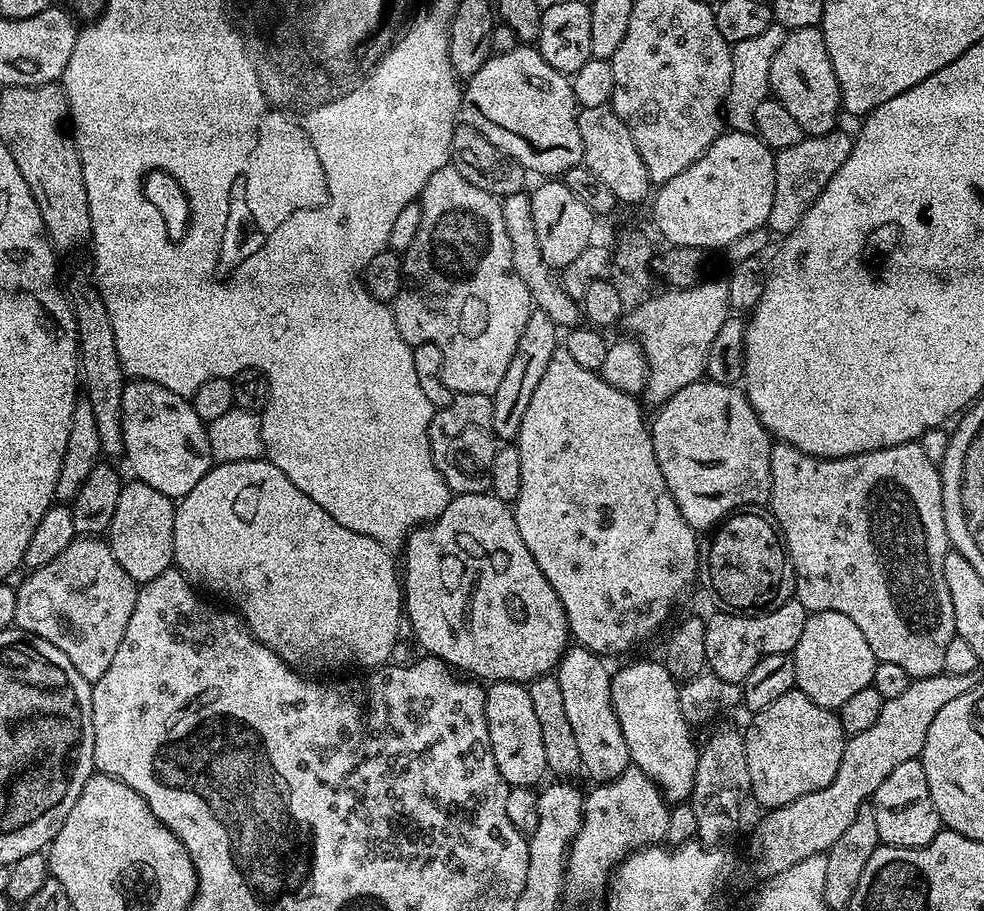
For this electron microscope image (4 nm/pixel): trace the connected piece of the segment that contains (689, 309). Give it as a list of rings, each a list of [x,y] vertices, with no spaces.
[[[705,278],[689,288],[669,287],[664,291],[668,292],[642,301],[622,320],[623,327],[632,331],[629,333],[640,343],[648,359],[648,386],[642,396],[652,406],[664,404],[682,386],[690,386],[705,375],[710,346],[730,315],[727,279]]]

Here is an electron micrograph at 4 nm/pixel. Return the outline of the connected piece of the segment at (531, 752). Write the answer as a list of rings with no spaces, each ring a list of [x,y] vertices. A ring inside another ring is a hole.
[[[498,680],[487,685],[484,697],[490,746],[494,750],[494,762],[498,762],[498,771],[502,773],[502,778],[514,788],[539,785],[545,779],[544,772],[547,773],[549,767],[546,750],[542,746],[542,730],[538,727],[534,702],[530,702],[527,687],[514,680]]]

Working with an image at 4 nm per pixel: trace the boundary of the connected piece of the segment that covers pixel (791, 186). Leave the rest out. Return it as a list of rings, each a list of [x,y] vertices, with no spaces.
[[[833,130],[821,136],[805,136],[794,146],[779,149],[775,153],[774,206],[770,206],[770,218],[767,222],[767,227],[773,233],[787,234],[796,229],[818,194],[826,190],[826,182],[830,182],[830,178],[838,174],[838,166],[842,166],[842,162],[850,158],[852,142],[853,137]]]

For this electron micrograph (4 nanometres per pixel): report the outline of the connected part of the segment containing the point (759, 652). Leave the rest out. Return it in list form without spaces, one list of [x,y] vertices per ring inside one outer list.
[[[795,598],[786,601],[778,610],[759,612],[757,616],[742,616],[738,612],[719,610],[706,620],[706,668],[711,675],[722,678],[731,684],[743,685],[744,679],[770,654],[793,653],[798,646],[798,638],[802,638],[802,630],[806,630],[809,612],[804,609],[802,602]]]

